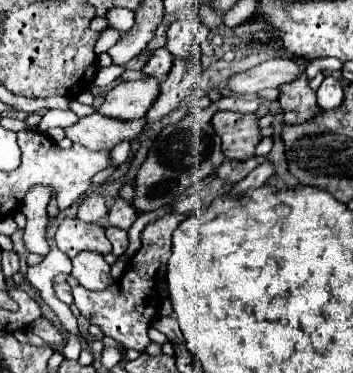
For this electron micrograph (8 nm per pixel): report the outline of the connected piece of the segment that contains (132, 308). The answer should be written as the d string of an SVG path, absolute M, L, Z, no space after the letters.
M166 214L160 220L156 220L154 224L148 224L146 230L142 232L142 248L132 258L132 272L122 276L118 280L118 284L114 284L102 292L92 292L82 286L76 286L72 290L74 302L80 310L80 314L86 316L90 320L90 324L96 324L104 332L104 336L114 338L124 348L134 348L138 352L144 352L146 346L150 344L148 328L150 328L152 318L158 314L158 306L156 306L158 296L156 296L156 288L154 288L154 278L162 264L162 256L166 256L170 252L172 232L188 216L190 214L180 214L180 216Z

